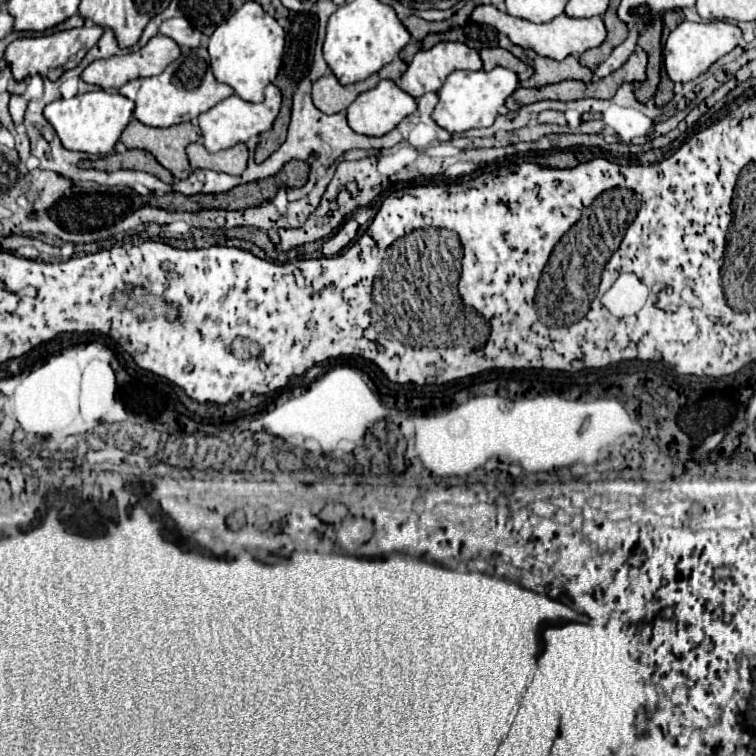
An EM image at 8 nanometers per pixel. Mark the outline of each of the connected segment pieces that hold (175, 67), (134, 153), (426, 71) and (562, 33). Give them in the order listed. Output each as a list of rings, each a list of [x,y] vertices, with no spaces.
[[[205,47],[197,49],[183,49],[181,57],[173,61],[161,75],[147,77],[147,79],[133,79],[119,89],[121,95],[135,103],[135,119],[149,125],[149,127],[173,127],[185,121],[195,121],[201,113],[209,111],[223,99],[233,95],[229,85],[217,83],[211,67],[209,55]]]
[[[127,149],[125,153],[113,153],[95,161],[89,161],[87,167],[91,169],[99,169],[99,171],[117,171],[117,169],[137,169],[137,171],[145,171],[155,175],[157,179],[161,179],[163,183],[171,183],[173,175],[171,171],[167,171],[165,167],[161,167],[157,163],[157,159],[141,149]]]
[[[437,43],[435,47],[427,49],[427,51],[419,51],[413,61],[409,63],[407,71],[401,75],[399,79],[399,87],[409,93],[411,97],[421,97],[429,91],[439,91],[441,85],[445,83],[445,79],[457,71],[457,69],[469,69],[469,71],[481,71],[483,69],[483,63],[479,59],[479,53],[471,47],[467,47],[465,43]]]
[[[479,5],[473,13],[471,19],[475,23],[481,25],[491,25],[495,27],[499,33],[507,35],[515,45],[525,47],[525,49],[533,49],[537,55],[541,57],[549,57],[549,59],[565,59],[567,55],[581,55],[583,51],[591,49],[591,47],[599,47],[605,41],[605,25],[601,17],[589,17],[589,19],[573,19],[567,15],[559,15],[549,23],[531,23],[527,19],[519,19],[519,17],[511,17],[499,9],[495,9],[493,5]]]

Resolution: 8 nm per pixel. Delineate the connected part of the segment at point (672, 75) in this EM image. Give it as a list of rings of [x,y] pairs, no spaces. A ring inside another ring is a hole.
[[[683,21],[673,29],[665,41],[663,47],[663,63],[667,69],[667,75],[673,83],[689,83],[703,75],[719,57],[727,55],[737,47],[741,39],[741,29],[737,25],[731,25],[727,21],[709,21],[709,23],[693,23]]]

